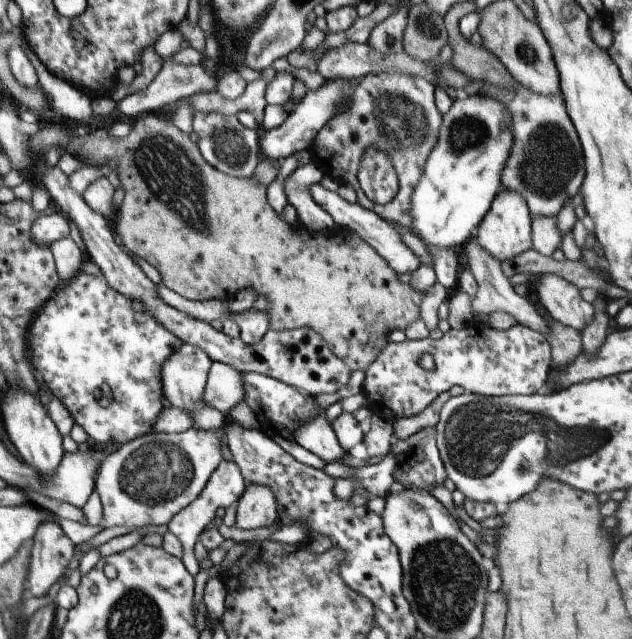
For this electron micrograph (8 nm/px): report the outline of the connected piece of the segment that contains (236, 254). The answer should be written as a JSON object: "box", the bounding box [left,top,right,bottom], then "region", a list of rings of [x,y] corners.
{"box":[29,113,425,371],"region":[[[148,113],[144,115],[144,119],[138,119],[134,125],[131,125],[130,132],[122,138],[114,138],[107,133],[104,139],[98,139],[95,132],[98,130],[98,124],[94,124],[93,131],[82,137],[68,137],[66,129],[58,125],[46,124],[46,127],[40,125],[40,133],[35,133],[34,136],[29,136],[30,153],[33,157],[42,158],[45,154],[45,149],[52,145],[62,145],[63,152],[71,153],[73,156],[81,159],[85,165],[89,166],[104,166],[108,167],[110,161],[116,161],[116,172],[124,190],[122,203],[116,209],[116,227],[114,227],[114,235],[118,235],[122,239],[124,249],[128,249],[139,255],[147,261],[156,271],[158,271],[161,283],[175,294],[178,294],[184,299],[201,302],[202,300],[217,300],[229,299],[233,297],[238,290],[250,289],[254,290],[257,295],[265,295],[270,304],[270,309],[267,310],[269,315],[269,329],[282,331],[293,330],[296,328],[307,327],[314,330],[327,344],[330,351],[349,369],[352,371],[364,371],[376,358],[381,349],[390,342],[388,334],[394,329],[404,331],[407,325],[416,321],[419,317],[419,305],[425,296],[424,292],[416,291],[408,282],[401,283],[396,279],[400,277],[391,267],[375,253],[375,249],[367,244],[356,232],[350,230],[342,230],[336,228],[335,225],[328,231],[312,232],[306,230],[302,224],[297,222],[295,225],[288,225],[283,222],[270,207],[265,196],[265,185],[260,181],[250,176],[249,178],[233,178],[232,176],[219,172],[215,167],[212,167],[200,155],[197,145],[190,141],[188,134],[176,129],[168,119],[158,119],[154,114]]]}

